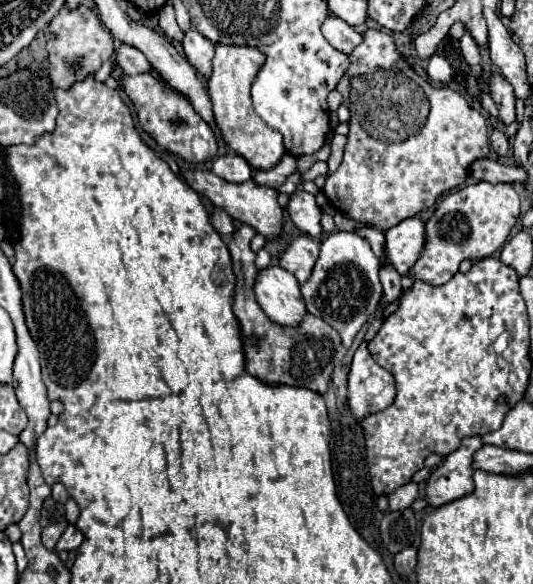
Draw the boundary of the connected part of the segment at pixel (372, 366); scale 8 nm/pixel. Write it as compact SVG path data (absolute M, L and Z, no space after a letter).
M361 343L353 355L347 389L349 389L347 401L357 421L361 421L369 413L393 405L395 399L393 377L389 375L389 371L385 371L373 361L373 357L367 351L367 343Z

